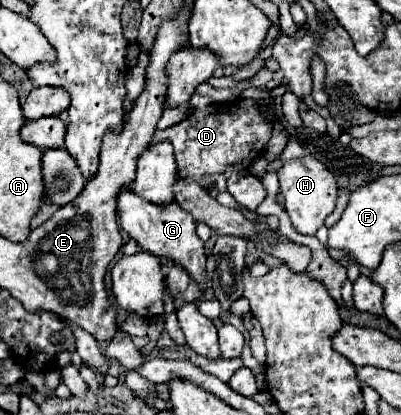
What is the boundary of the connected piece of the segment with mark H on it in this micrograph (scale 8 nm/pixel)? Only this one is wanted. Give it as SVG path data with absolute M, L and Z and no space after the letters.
M313 156L285 160L277 176L281 184L281 194L285 198L285 208L295 230L301 234L315 234L335 208L335 200L337 200L335 176Z

